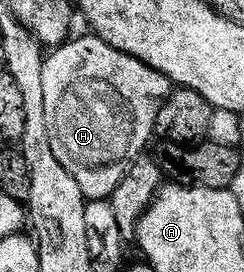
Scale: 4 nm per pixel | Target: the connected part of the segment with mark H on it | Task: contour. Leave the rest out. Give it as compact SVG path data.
M85 33L85 38L69 37L51 52L45 53L42 64L42 104L46 108L46 136L50 136L50 148L74 176L85 199L104 200L118 188L118 180L126 176L130 164L145 153L148 137L156 129L158 108L168 99L170 83L162 72L150 68L142 60L130 56L125 50L106 44L95 34Z

